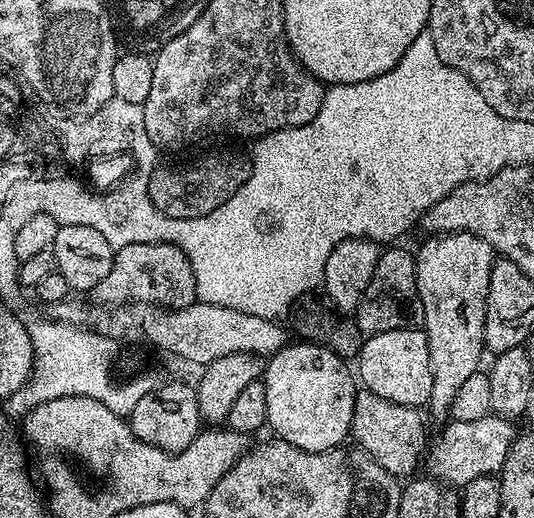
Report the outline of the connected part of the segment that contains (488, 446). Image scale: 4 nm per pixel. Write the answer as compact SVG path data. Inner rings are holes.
M490 414L486 418L478 418L475 422L458 422L449 419L443 425L444 428L440 432L440 441L431 445L430 451L426 456L426 468L428 468L433 477L439 478L441 481L449 480L452 484L463 486L474 482L474 478L479 476L488 476L499 473L503 464L506 462L507 454L512 448L514 439L514 431L512 432L513 421L503 416Z

